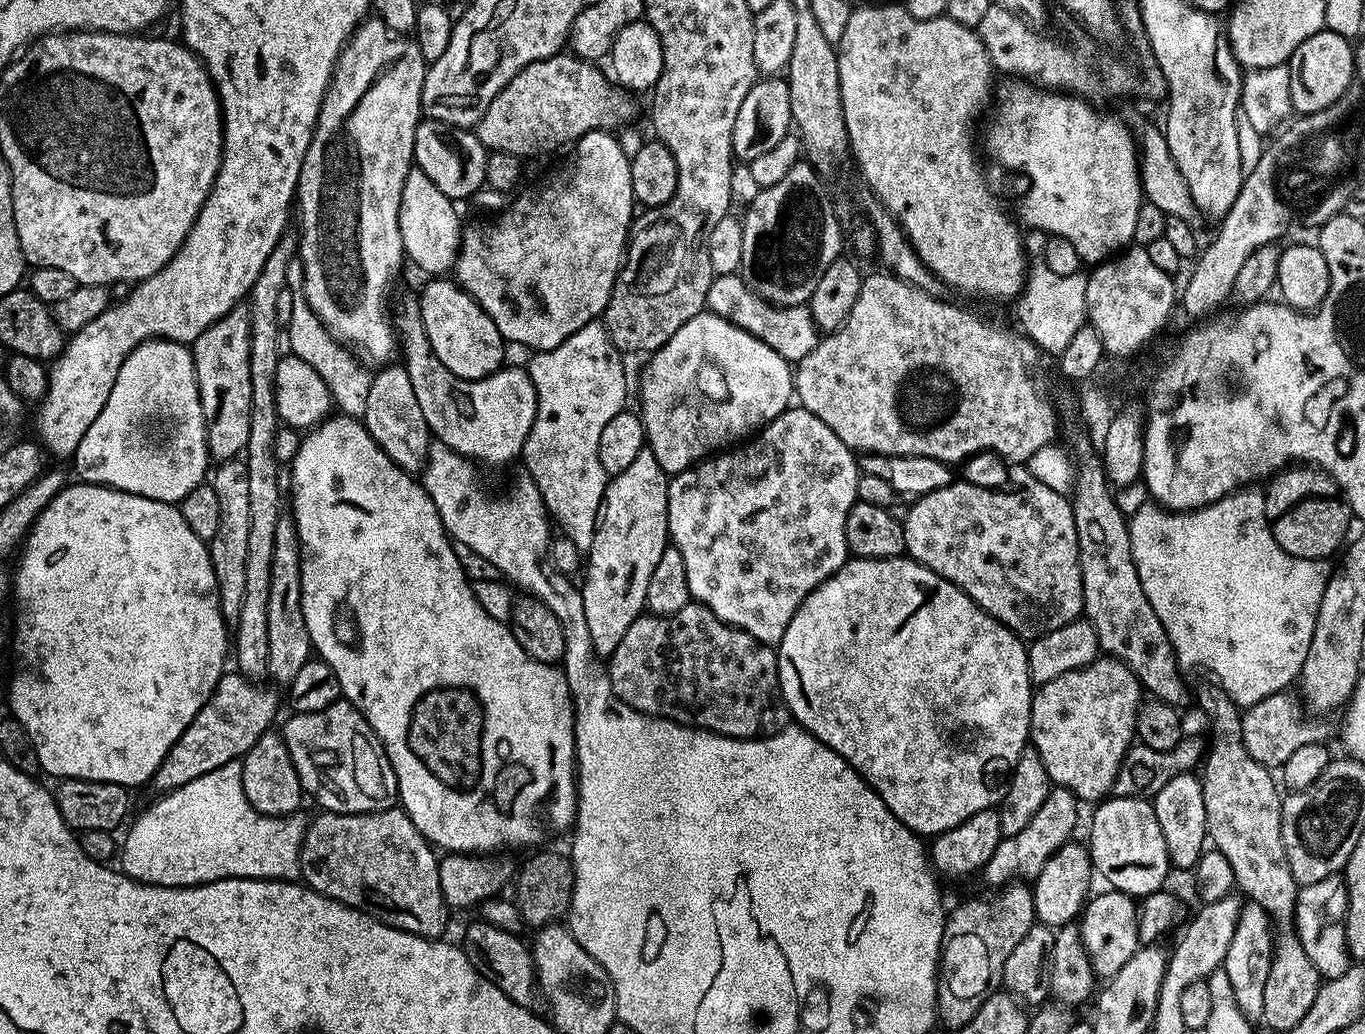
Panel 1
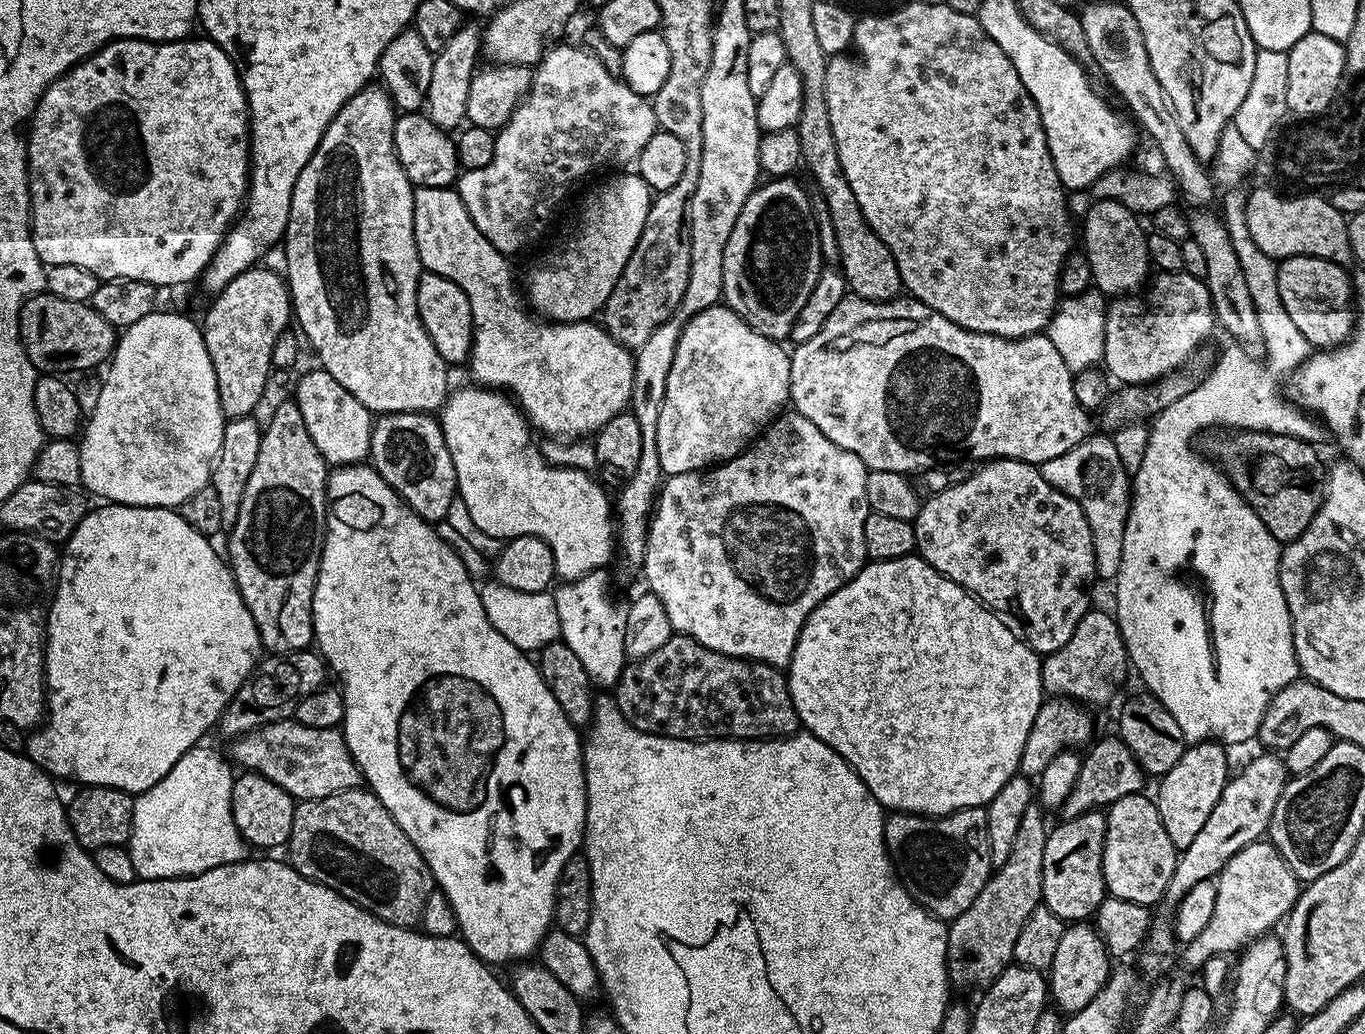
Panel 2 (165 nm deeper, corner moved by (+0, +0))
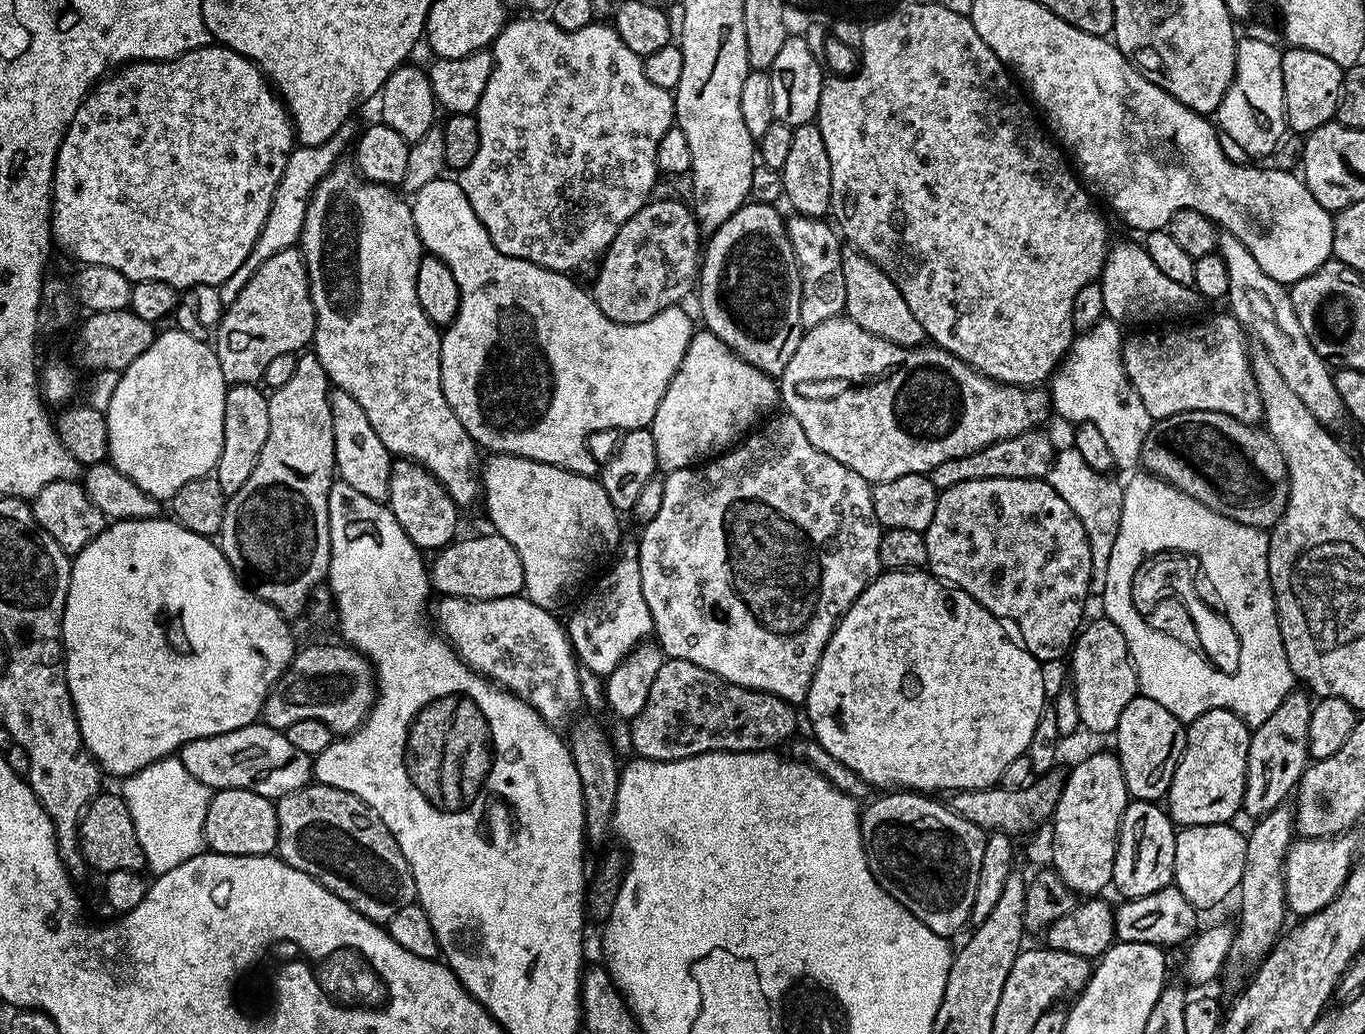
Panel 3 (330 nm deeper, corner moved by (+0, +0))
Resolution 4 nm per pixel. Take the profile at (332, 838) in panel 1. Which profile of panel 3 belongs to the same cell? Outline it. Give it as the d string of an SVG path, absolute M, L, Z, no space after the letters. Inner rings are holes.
M309 782L305 788L281 796L275 801L278 818L279 859L285 860L294 870L302 870L310 874L310 878L326 886L338 898L342 898L354 910L358 910L367 920L387 922L402 910L402 906L410 906L416 900L416 883L412 867L406 862L394 834L378 818L378 814L360 796L350 794L346 790L338 790L334 786Z

